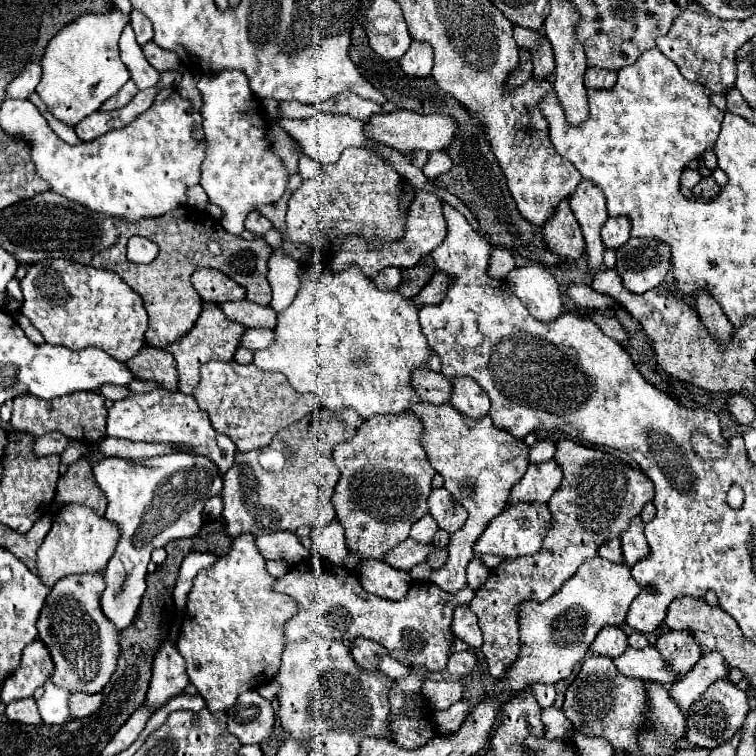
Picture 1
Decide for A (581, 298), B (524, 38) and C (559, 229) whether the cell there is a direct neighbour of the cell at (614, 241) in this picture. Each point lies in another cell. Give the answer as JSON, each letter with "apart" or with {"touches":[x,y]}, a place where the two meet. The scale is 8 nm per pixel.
{"A":"apart","B":"apart","C":"apart"}

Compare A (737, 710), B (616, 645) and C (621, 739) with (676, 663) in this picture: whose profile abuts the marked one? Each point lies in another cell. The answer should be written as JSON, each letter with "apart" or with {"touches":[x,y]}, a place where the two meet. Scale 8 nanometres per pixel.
{"A":"apart","B":"apart","C":"apart"}

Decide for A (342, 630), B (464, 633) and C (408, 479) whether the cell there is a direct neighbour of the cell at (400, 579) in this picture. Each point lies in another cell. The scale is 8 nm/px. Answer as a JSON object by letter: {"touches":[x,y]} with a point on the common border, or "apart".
{"A":{"touches":[376,594]},"B":"apart","C":{"touches":[373,558]}}

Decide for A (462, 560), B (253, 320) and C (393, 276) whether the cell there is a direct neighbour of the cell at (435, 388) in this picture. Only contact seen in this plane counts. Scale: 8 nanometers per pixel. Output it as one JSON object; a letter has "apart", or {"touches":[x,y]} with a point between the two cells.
{"A":{"touches":[434,404]},"B":"apart","C":"apart"}

